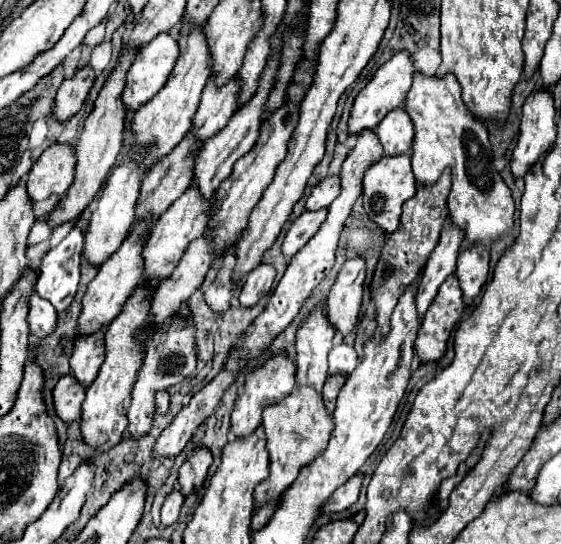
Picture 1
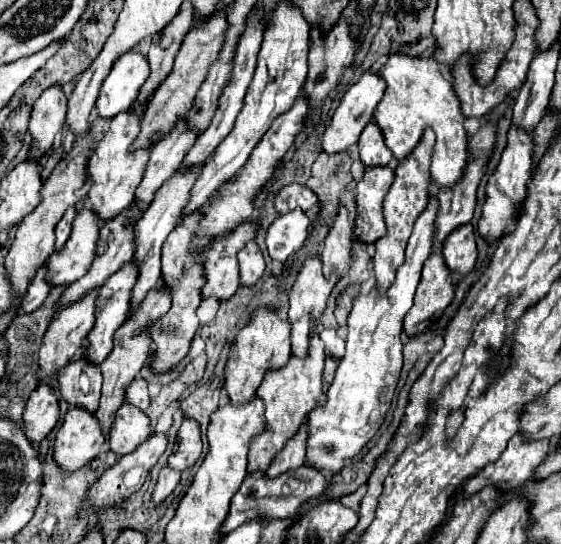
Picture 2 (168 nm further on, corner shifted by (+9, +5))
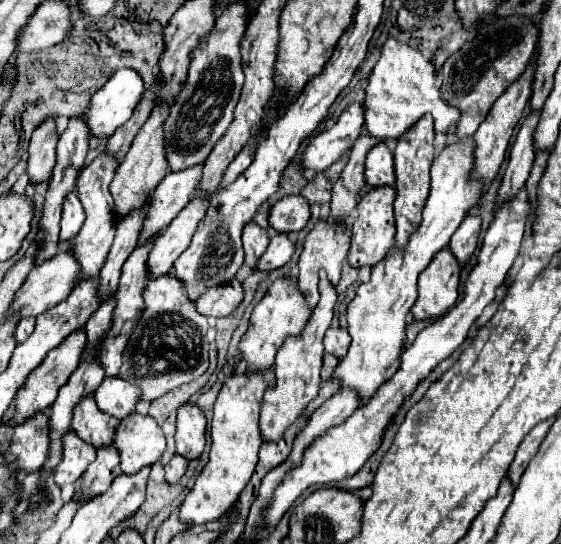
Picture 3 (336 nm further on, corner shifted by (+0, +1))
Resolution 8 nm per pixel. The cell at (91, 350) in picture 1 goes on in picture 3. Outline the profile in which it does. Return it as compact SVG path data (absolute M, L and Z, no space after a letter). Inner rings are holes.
M87 396L87 400L81 400L79 408L75 408L73 430L77 436L83 436L83 440L95 448L109 446L113 442L117 426L119 426L119 420L113 416L107 416L105 412L99 412L91 396Z

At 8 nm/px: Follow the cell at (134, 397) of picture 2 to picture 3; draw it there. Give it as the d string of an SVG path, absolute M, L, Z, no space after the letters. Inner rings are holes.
M105 378L93 392L97 408L115 418L125 418L135 412L135 404L139 402L139 388L131 388L125 380Z

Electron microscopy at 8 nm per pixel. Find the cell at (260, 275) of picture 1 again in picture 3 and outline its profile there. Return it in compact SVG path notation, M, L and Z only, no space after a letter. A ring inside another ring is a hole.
M253 220L245 224L243 228L243 248L245 248L245 264L253 268L259 260L259 256L267 250L269 244L269 232L255 224Z

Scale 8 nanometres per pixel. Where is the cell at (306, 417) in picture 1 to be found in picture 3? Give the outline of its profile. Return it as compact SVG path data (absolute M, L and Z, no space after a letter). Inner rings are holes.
M321 270L319 272L319 294L321 300L315 306L309 322L301 330L299 336L287 336L283 346L279 348L279 354L275 356L275 386L265 390L265 398L261 404L261 434L263 440L279 440L287 426L291 426L303 412L303 408L317 396L319 384L321 384L321 364L323 364L323 336L331 324L333 318L333 308L337 302L337 292L331 286L327 274Z

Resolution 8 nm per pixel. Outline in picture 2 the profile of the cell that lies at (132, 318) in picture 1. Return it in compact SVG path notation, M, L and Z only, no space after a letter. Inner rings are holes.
M72 406L56 434L54 460L64 470L78 470L102 452L104 442L106 438L96 414L86 408Z

